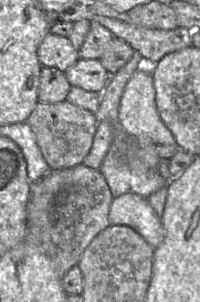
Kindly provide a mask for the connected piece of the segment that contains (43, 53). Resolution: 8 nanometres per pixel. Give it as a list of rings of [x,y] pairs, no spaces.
[[[48,32],[41,41],[37,55],[42,66],[56,68],[62,72],[79,59],[78,53],[68,37],[51,32]]]

